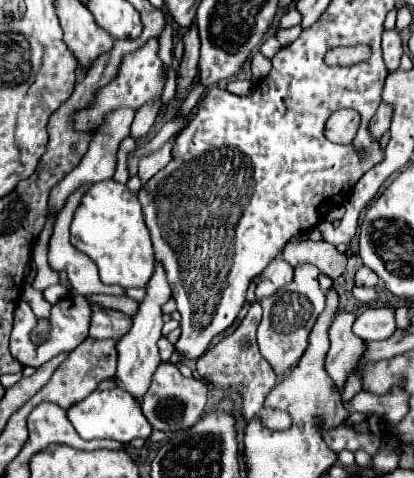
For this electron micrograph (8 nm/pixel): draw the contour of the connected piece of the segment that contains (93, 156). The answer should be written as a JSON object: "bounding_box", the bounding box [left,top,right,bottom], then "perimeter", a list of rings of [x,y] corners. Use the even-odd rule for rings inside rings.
{"bounding_box":[49,108,135,212],"perimeter":[[[115,108],[115,112],[107,112],[107,120],[103,120],[103,128],[99,128],[99,132],[95,132],[91,144],[89,144],[89,150],[87,154],[83,156],[83,160],[79,162],[79,166],[69,172],[53,190],[51,190],[51,196],[49,196],[49,210],[55,210],[59,212],[65,204],[65,198],[75,190],[79,188],[81,184],[95,184],[95,182],[101,182],[101,180],[109,180],[115,172],[115,162],[117,162],[117,148],[121,144],[123,138],[129,136],[129,126],[133,122],[133,116],[135,112],[131,112],[131,108]]]}

